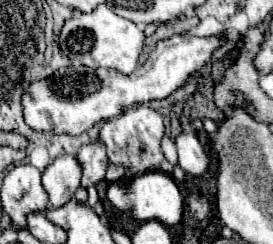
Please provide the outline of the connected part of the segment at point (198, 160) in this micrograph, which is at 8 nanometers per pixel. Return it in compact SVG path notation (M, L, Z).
M182 130L176 140L174 140L176 148L178 148L178 164L184 172L192 174L192 176L202 176L208 168L208 156L202 148L202 144L198 142L194 132Z

